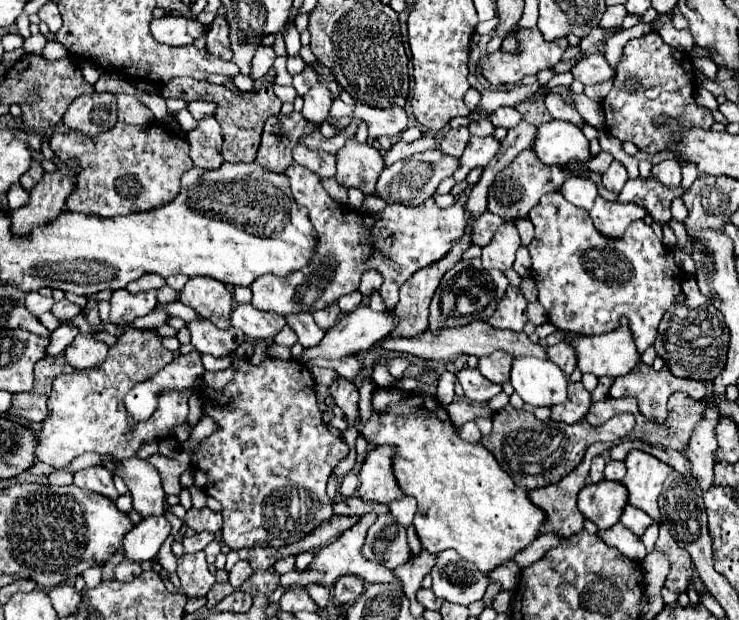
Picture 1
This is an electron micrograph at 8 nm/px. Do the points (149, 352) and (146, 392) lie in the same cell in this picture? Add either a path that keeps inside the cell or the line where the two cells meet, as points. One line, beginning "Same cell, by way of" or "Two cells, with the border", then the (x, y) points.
Two cells, with the border (175, 358), (169, 365), (160, 369), (152, 378), (138, 383), (128, 391), (128, 394), (124, 397), (124, 405), (129, 414)

